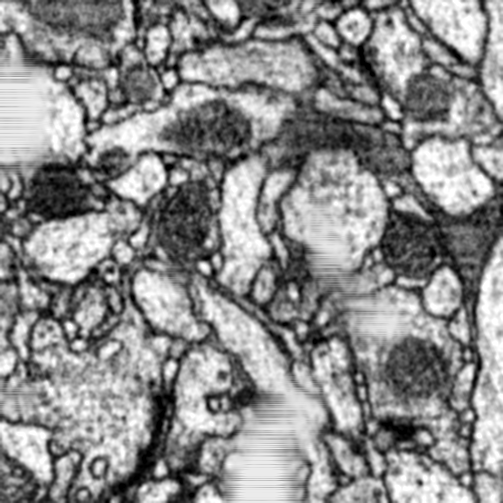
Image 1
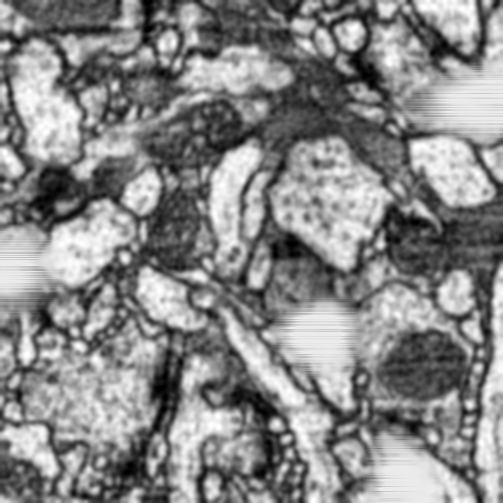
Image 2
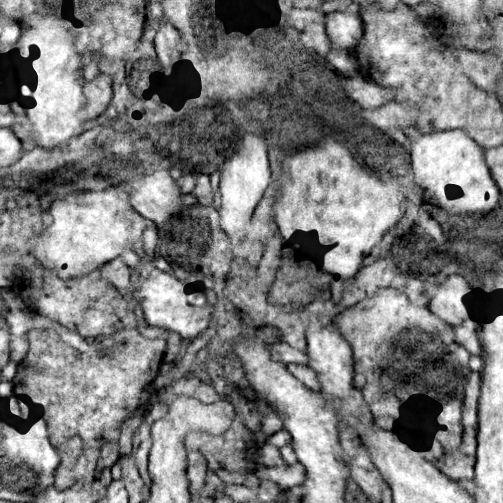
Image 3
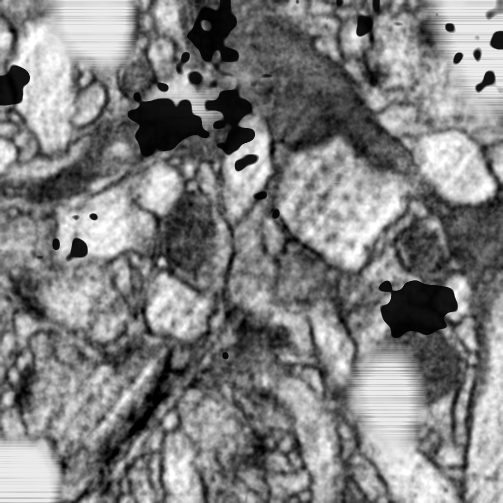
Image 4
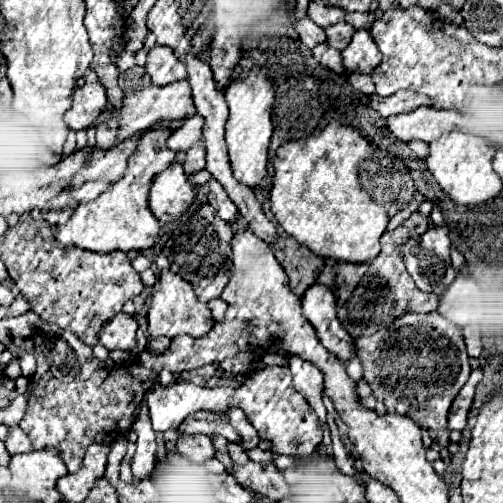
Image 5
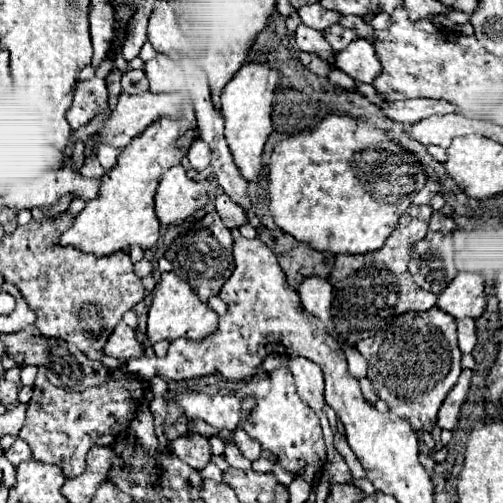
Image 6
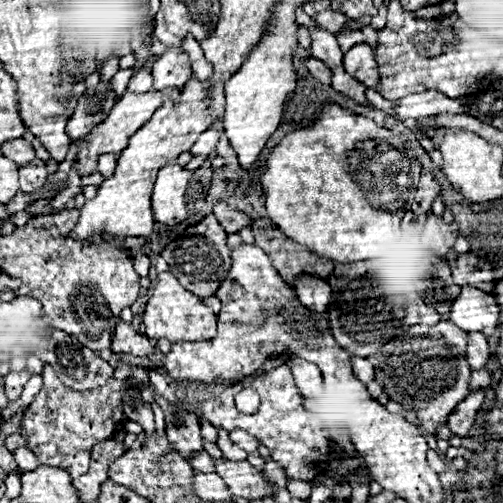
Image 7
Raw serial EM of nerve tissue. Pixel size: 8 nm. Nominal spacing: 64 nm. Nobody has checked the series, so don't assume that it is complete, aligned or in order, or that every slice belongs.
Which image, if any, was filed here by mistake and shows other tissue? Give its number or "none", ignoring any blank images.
none

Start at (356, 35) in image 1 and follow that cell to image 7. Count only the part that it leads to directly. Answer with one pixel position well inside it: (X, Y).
(360, 62)

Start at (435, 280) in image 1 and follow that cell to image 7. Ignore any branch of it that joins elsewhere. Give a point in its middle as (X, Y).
(475, 311)

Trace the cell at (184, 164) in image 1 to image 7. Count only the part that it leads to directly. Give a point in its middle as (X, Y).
(231, 220)

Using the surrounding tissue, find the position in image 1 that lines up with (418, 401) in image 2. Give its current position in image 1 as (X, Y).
(413, 403)

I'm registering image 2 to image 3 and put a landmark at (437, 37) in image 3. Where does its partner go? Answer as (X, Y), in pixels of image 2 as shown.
(433, 48)

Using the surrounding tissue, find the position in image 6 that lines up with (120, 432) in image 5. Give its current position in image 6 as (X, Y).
(121, 438)

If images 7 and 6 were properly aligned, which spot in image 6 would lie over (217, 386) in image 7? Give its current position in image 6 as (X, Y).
(219, 389)

